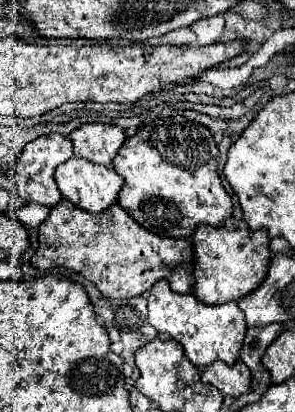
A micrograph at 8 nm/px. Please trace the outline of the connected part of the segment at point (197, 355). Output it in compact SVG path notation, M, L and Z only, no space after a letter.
M165 279L157 281L149 295L149 323L159 331L167 333L171 339L179 341L185 347L185 355L197 365L207 367L213 361L223 361L227 365L237 363L239 351L247 333L247 323L243 311L235 301L223 305L205 305L197 301L191 293L175 293L171 291Z

